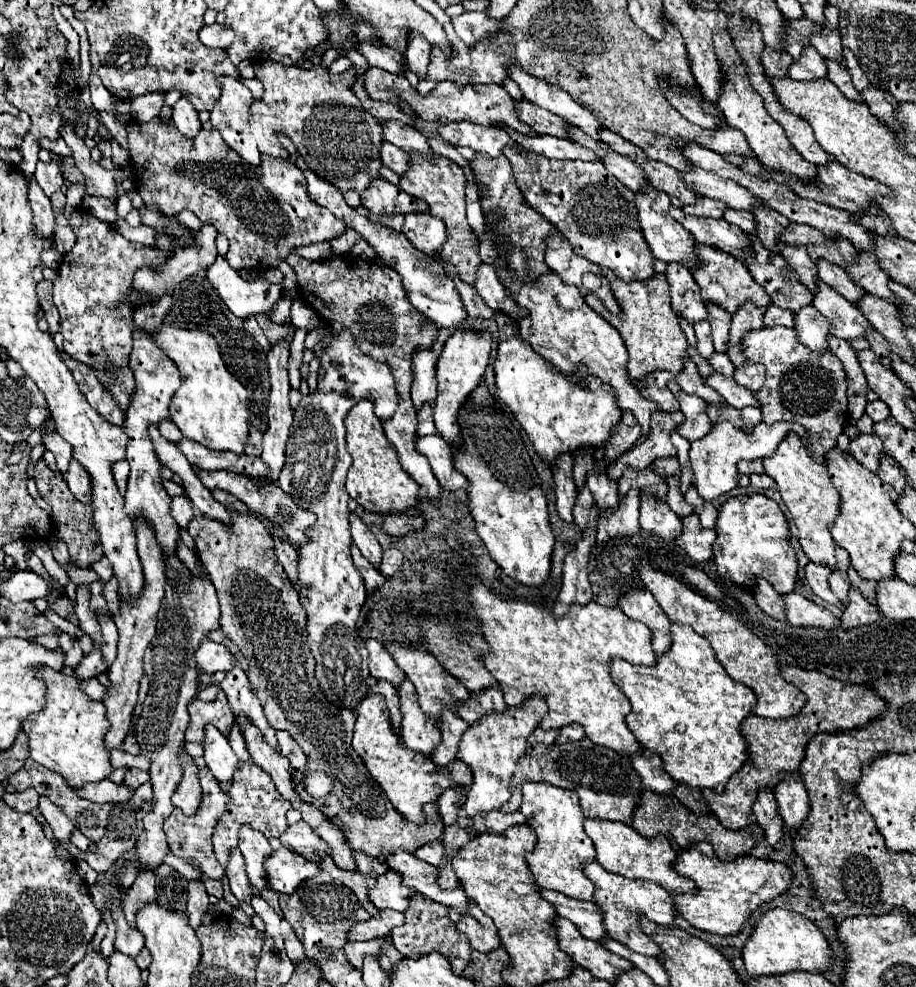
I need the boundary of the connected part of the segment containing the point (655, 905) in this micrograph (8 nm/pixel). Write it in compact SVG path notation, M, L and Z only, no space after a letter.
M591 861L585 865L585 875L595 883L597 891L595 891L595 903L601 907L603 915L605 915L605 929L607 933L623 943L625 947L641 953L641 955L649 955L649 957L657 957L661 959L663 951L661 947L641 931L641 923L639 917L645 915L649 921L663 925L663 927L673 927L677 913L677 907L673 903L673 895L669 891L665 891L663 887L651 883L651 881L641 881L641 879L627 879L623 875L617 873L609 873L605 871L597 861Z

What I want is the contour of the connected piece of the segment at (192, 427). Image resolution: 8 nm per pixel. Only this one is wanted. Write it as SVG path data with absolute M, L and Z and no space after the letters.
M161 325L151 339L181 371L181 387L169 405L171 421L191 441L199 441L215 451L233 451L241 455L249 435L249 392L227 371L215 337L199 329Z

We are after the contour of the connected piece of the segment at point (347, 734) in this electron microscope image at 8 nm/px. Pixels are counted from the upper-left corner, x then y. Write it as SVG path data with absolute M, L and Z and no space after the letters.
M229 509L229 515L231 515L231 523L227 525L227 523L211 519L203 513L197 513L189 521L187 531L197 545L197 555L201 559L201 563L205 565L205 569L209 571L211 583L217 589L219 603L221 603L221 619L219 619L221 629L239 647L239 651L249 659L247 677L249 677L249 683L251 683L255 695L259 697L259 701L265 709L265 717L267 717L269 725L273 729L289 731L291 737L297 741L297 745L307 755L309 767L315 767L315 769L327 773L333 781L333 791L327 797L323 797L321 801L317 801L315 805L327 817L347 825L345 839L349 839L351 849L363 851L371 857L377 857L377 855L387 857L387 853L393 855L395 851L415 853L423 845L441 841L443 829L433 829L433 825L441 825L441 817L439 817L435 803L427 803L423 807L425 817L427 817L425 825L415 825L415 823L407 821L405 817L401 817L393 809L393 805L389 803L389 799L385 797L381 787L373 781L373 777L365 769L361 757L351 747L351 735L353 735L353 725L355 725L355 717L357 717L355 711L335 709L321 695L321 689L317 687L317 681L313 675L313 671L315 671L313 655L309 651L307 635L305 635L305 619L307 619L305 609L299 603L299 593L289 583L287 575L283 573L281 563L277 561L277 557L273 553L273 537L267 531L263 519L259 515L237 513L235 509Z

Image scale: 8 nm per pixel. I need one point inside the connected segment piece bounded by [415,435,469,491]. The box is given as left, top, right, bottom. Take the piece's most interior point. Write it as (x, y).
(440, 454)

